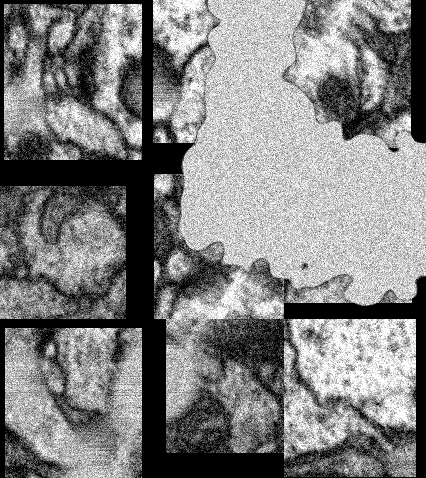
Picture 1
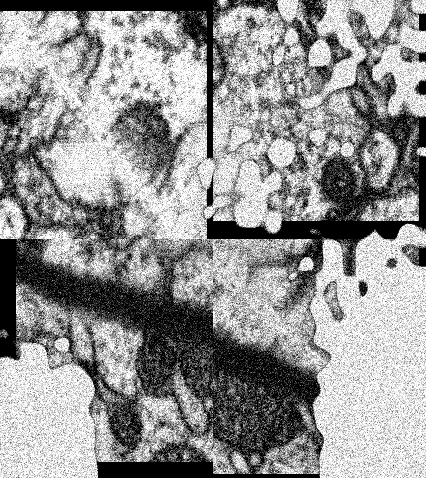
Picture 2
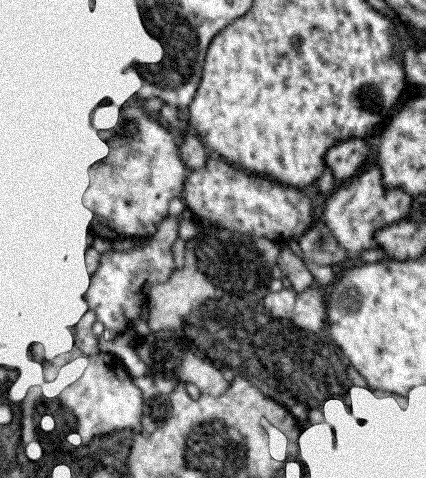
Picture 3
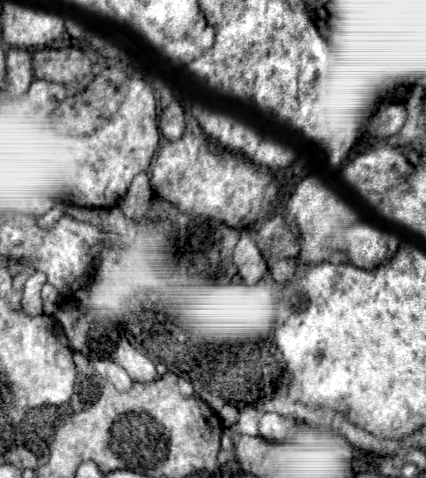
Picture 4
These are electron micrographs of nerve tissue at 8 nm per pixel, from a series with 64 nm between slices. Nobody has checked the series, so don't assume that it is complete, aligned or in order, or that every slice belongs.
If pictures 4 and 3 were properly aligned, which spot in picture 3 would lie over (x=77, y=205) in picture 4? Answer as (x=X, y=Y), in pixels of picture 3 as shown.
(x=116, y=240)

